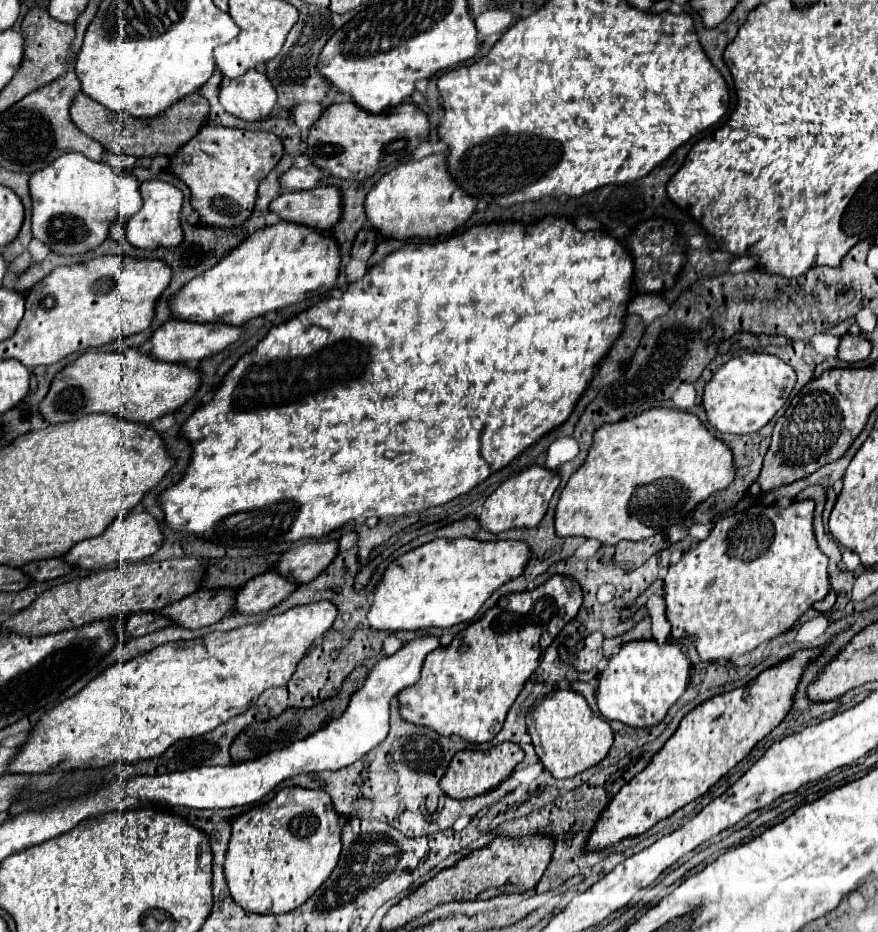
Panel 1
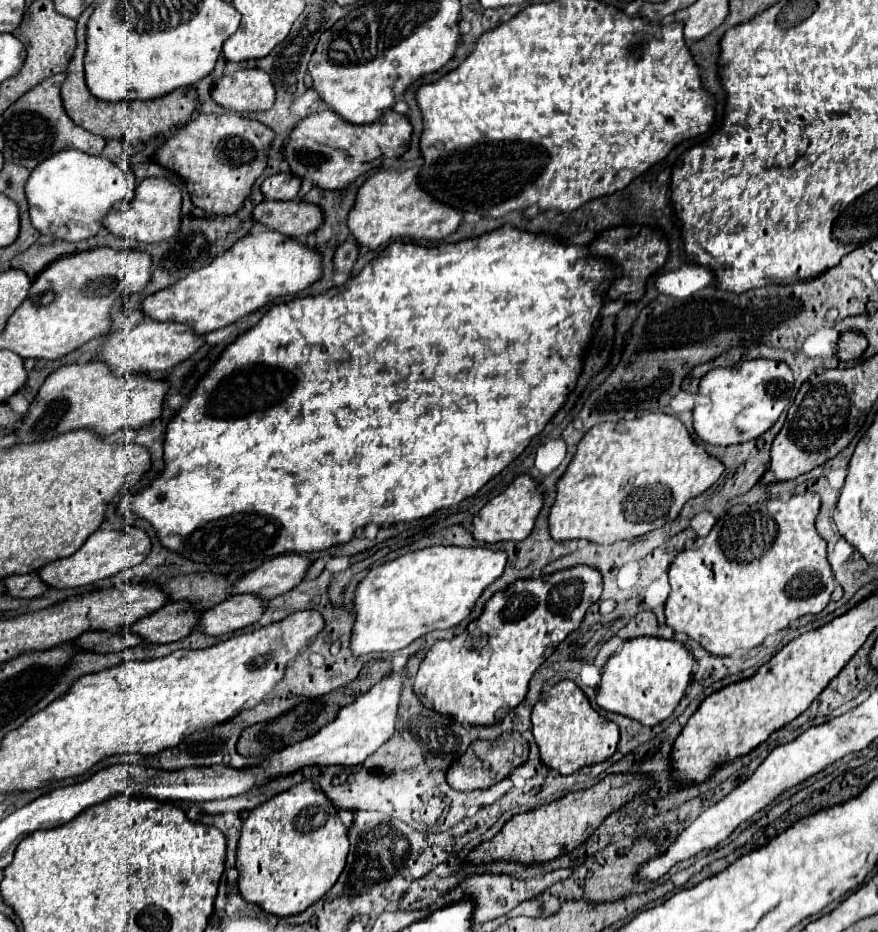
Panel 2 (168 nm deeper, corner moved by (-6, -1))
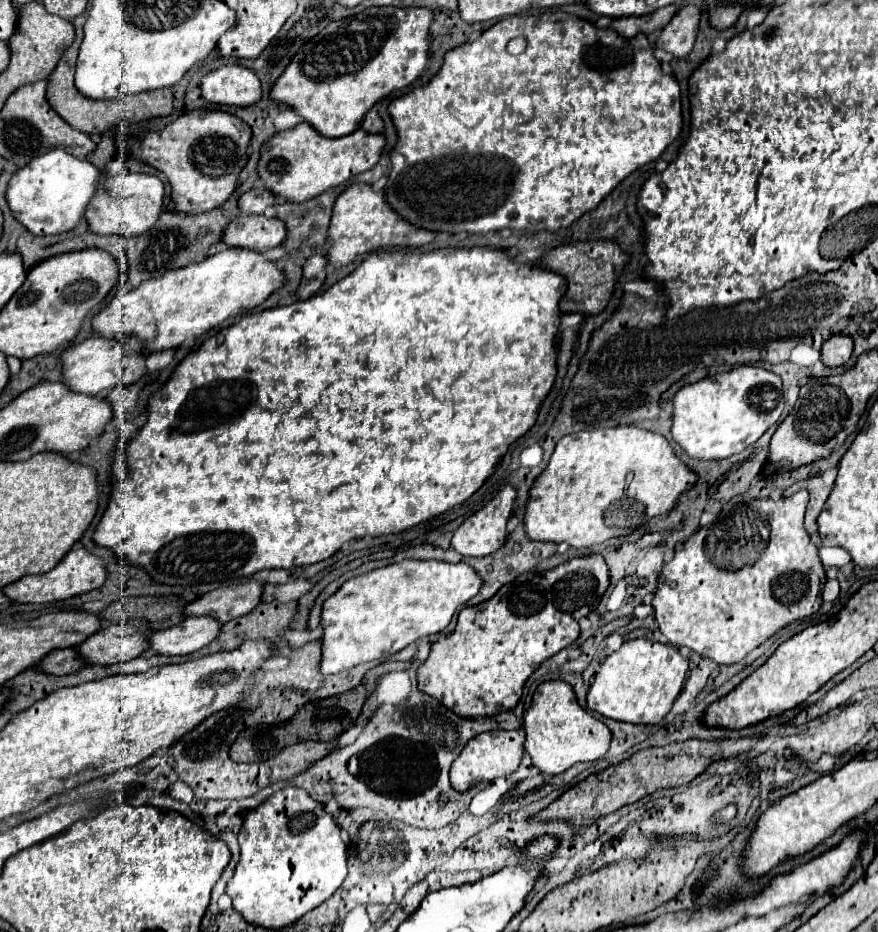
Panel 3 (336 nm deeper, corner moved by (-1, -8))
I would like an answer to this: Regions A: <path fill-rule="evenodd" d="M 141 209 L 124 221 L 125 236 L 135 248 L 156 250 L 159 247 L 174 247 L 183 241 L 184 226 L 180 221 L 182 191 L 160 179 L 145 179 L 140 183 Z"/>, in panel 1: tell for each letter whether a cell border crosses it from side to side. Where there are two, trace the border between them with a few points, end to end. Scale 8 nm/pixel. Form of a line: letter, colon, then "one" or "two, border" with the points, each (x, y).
A: one

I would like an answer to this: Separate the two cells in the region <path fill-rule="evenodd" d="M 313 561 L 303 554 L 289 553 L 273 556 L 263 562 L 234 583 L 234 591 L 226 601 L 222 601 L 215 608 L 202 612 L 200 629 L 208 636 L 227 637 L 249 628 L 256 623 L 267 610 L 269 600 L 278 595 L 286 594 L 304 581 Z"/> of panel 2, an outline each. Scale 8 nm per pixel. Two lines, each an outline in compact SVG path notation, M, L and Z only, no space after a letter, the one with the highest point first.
M303 554L273 556L234 583L232 594L253 593L271 600L286 594L304 581L313 561Z
M253 593L232 594L215 608L202 612L200 629L208 636L227 637L249 628L267 610L269 600Z

